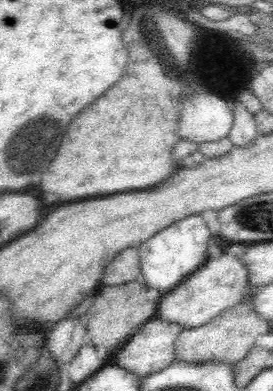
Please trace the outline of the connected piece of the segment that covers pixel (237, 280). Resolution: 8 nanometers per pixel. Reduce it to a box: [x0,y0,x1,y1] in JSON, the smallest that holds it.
[156,245,250,329]

